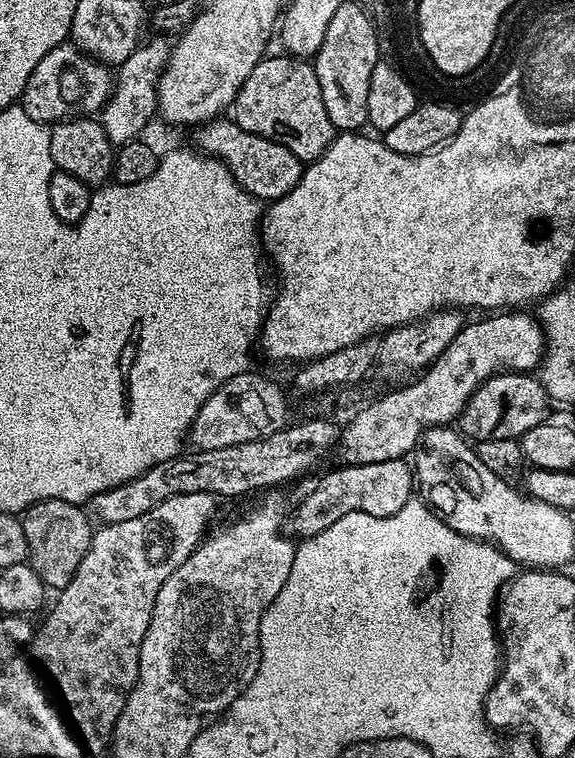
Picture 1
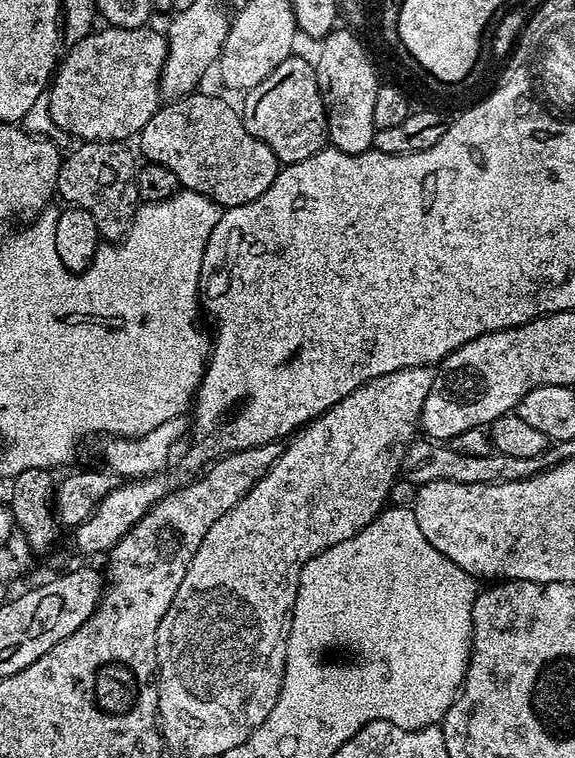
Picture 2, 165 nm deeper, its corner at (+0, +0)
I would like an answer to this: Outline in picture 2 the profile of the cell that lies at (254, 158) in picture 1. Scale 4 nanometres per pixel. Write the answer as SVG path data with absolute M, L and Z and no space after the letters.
M195 92L163 103L138 137L149 163L173 170L181 187L212 198L222 208L252 202L270 188L280 169L270 146L246 130L241 113L222 98Z

